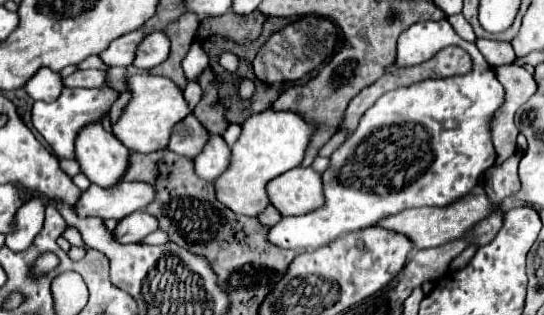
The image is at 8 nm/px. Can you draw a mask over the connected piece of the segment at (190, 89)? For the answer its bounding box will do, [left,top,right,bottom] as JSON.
[185,79,201,109]

